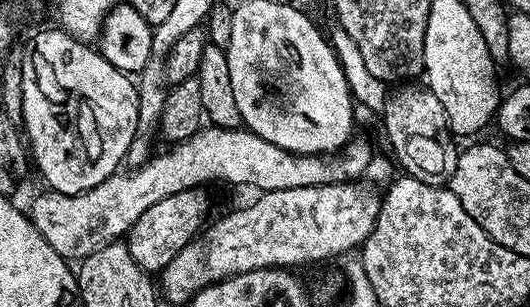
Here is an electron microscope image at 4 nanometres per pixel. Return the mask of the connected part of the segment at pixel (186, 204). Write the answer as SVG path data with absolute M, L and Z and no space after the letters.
M204 188L184 189L175 195L167 195L167 199L159 199L135 219L127 234L127 244L131 251L131 259L139 263L139 267L147 274L160 274L162 269L183 251L206 228L205 216L209 213L209 197Z

